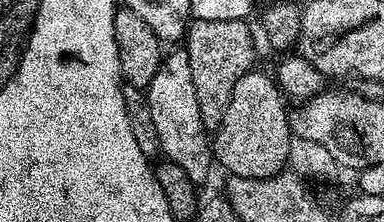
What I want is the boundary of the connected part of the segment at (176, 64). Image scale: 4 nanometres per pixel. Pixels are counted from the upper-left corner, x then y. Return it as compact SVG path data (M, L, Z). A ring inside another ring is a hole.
M184 48L168 53L161 59L158 72L145 89L150 116L157 129L161 153L169 162L178 164L190 176L192 182L202 184L211 166L214 166L214 150L209 131L202 124L198 96L190 73L189 56Z

